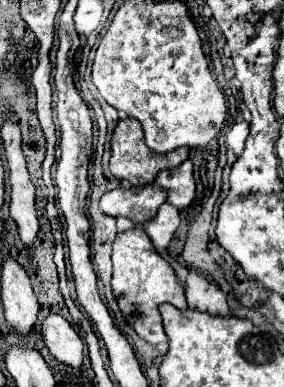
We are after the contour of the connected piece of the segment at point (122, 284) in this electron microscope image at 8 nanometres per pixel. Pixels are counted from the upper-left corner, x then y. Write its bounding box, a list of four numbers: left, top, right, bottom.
[112,228,188,344]

